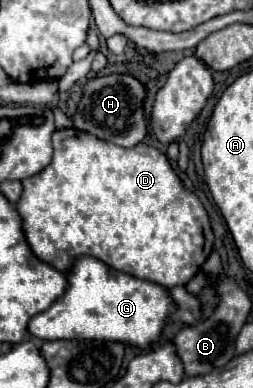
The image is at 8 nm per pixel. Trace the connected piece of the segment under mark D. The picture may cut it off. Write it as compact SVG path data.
M76 128L56 130L52 134L52 144L52 162L36 176L22 180L22 198L16 204L22 218L22 232L32 252L62 274L70 270L78 256L94 256L118 272L164 288L188 284L208 258L206 234L210 232L210 250L214 236L204 206L184 188L170 160L152 146L138 144L134 148L122 148Z

